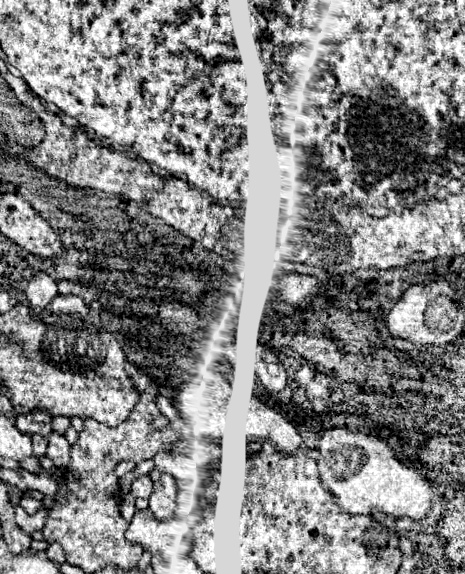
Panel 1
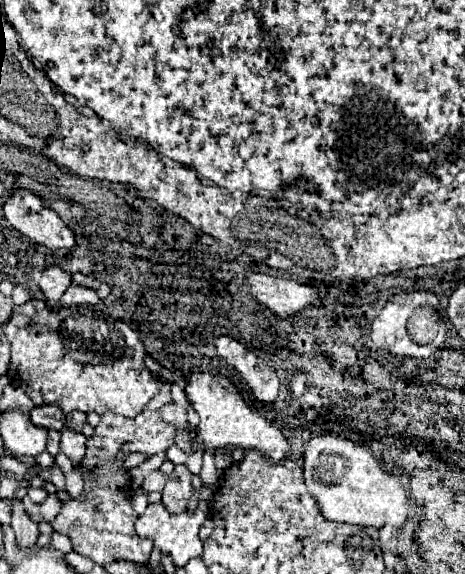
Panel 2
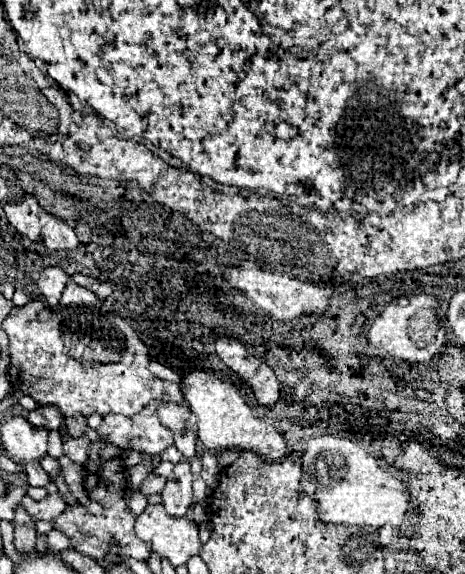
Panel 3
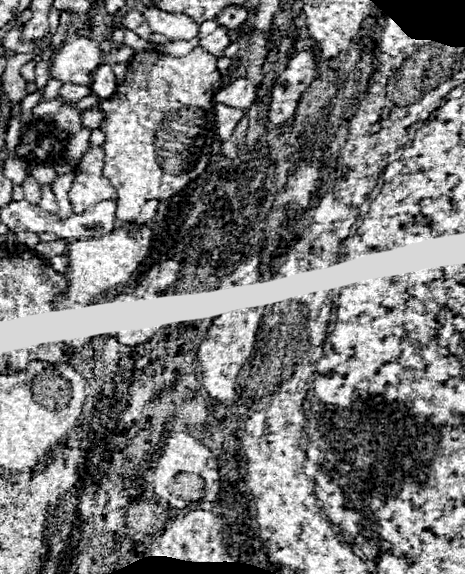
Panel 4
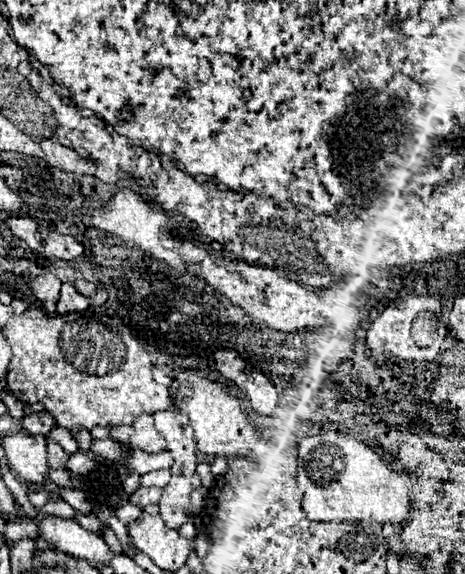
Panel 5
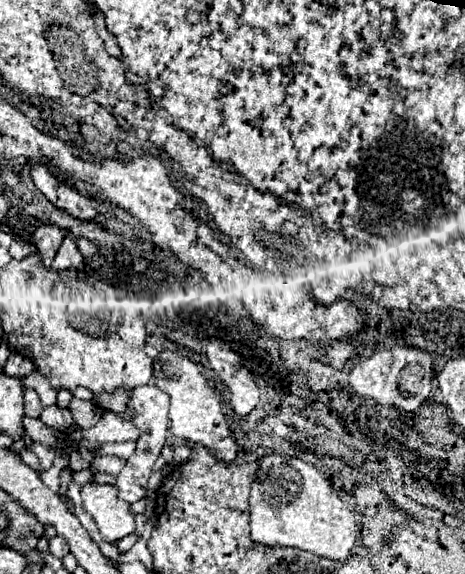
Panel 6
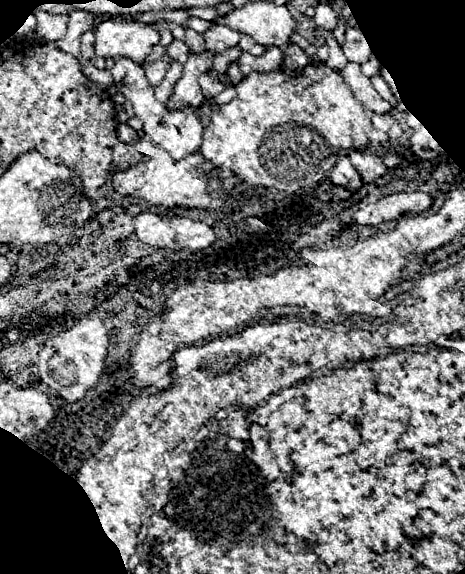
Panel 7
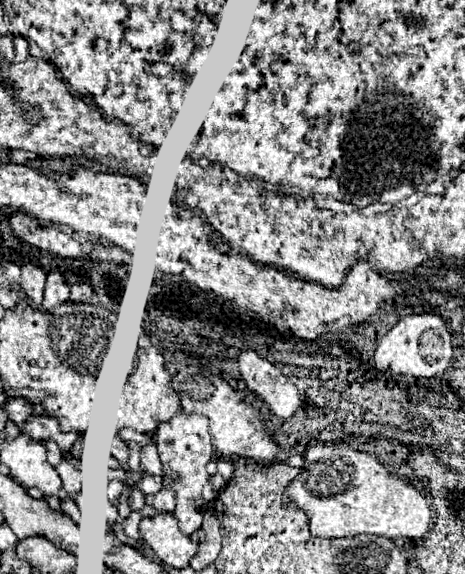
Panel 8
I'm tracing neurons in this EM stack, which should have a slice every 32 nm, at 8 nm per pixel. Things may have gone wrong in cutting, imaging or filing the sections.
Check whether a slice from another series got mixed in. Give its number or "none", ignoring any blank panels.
none

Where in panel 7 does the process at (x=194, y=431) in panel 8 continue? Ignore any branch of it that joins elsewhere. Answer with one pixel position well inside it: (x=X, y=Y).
(x=179, y=134)

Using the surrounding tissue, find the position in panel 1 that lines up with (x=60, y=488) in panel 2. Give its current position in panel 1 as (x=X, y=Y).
(x=50, y=496)

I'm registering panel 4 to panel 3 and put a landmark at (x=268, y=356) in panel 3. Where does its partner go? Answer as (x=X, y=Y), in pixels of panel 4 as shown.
(x=166, y=335)

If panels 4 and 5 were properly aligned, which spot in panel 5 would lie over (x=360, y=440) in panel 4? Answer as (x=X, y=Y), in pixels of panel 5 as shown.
(x=370, y=164)

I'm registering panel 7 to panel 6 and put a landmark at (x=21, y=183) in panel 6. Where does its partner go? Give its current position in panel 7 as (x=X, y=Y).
(x=430, y=181)

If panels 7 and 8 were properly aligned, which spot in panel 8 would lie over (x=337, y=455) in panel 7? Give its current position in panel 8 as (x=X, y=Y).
(x=274, y=103)

